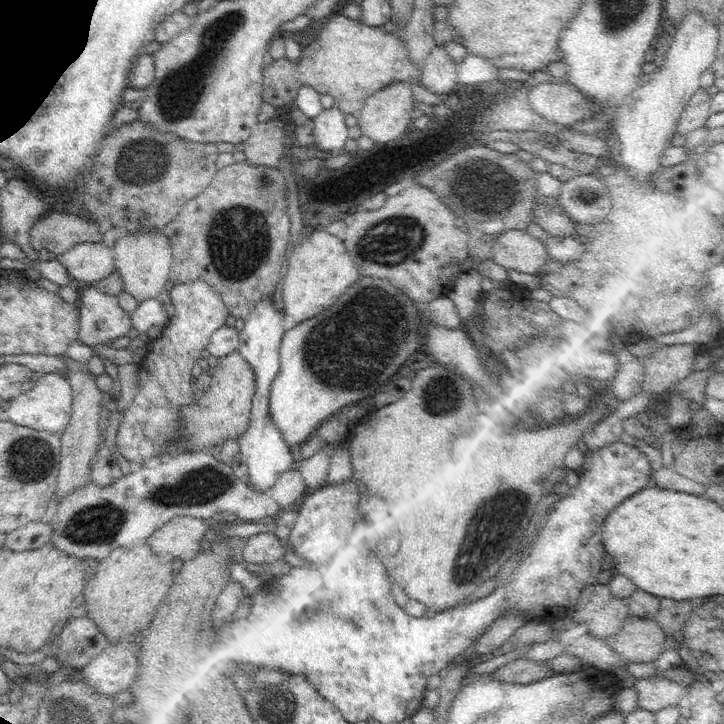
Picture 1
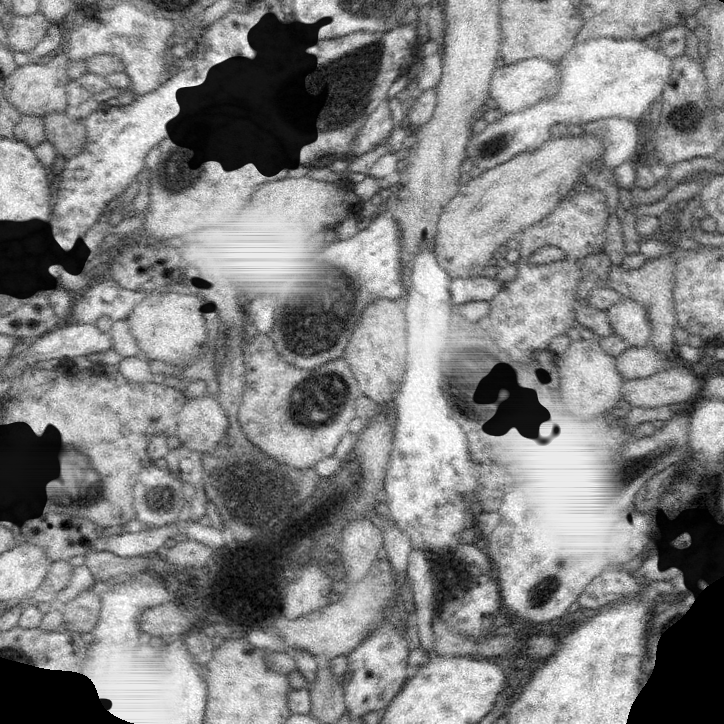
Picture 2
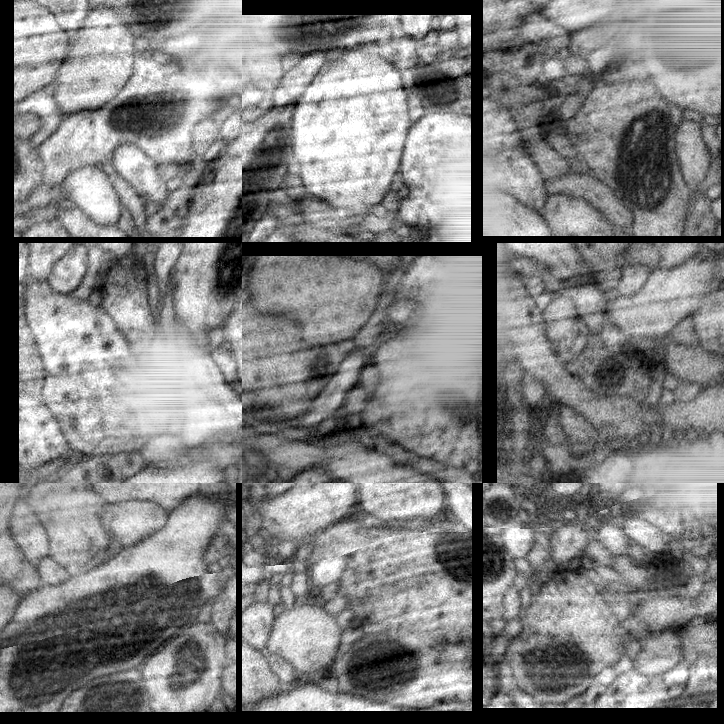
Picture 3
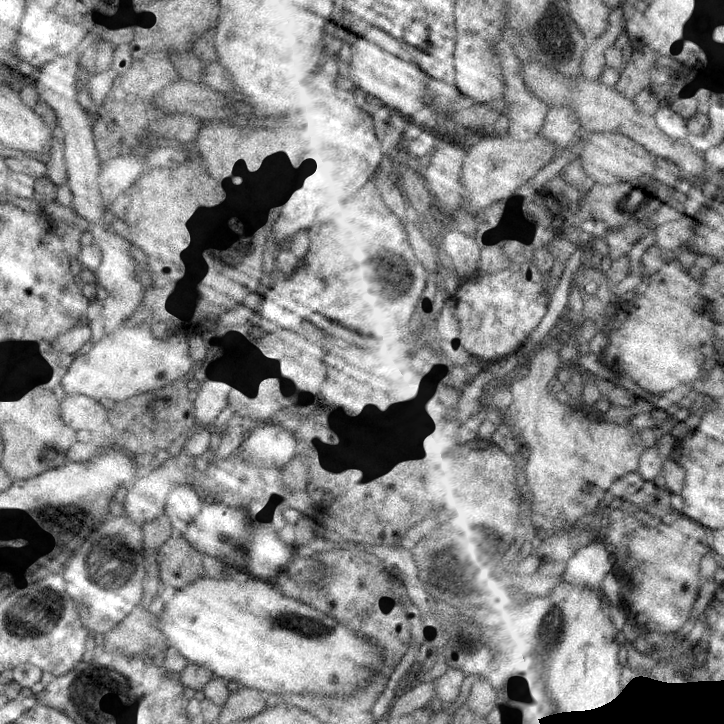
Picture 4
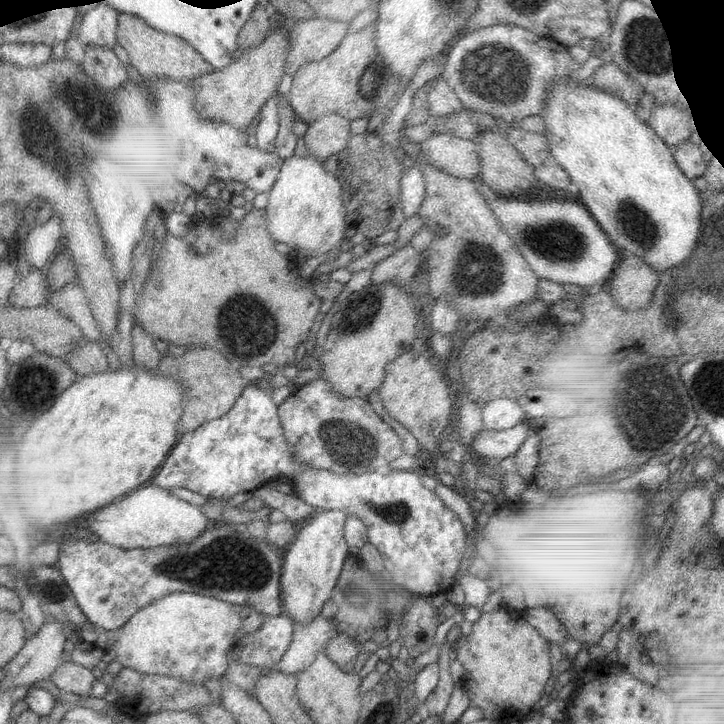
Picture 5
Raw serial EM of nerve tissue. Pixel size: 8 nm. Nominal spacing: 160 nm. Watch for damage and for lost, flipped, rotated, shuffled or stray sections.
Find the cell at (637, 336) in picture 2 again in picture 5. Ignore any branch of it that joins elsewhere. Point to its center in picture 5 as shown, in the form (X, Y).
(457, 155)

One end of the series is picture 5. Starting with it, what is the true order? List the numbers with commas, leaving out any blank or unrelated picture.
5, 4, 3, 1, 2

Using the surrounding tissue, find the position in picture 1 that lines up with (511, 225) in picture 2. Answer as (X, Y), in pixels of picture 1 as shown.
(194, 398)

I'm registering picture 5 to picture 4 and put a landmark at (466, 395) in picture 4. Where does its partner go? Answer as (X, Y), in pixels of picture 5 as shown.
(472, 485)

